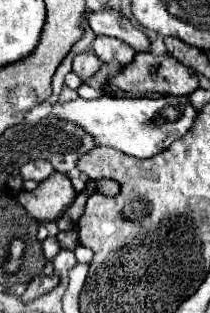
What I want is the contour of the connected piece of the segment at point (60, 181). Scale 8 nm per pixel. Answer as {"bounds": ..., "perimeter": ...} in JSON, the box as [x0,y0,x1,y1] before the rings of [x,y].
{"bounds":[19,171,77,221],"perimeter":[[[55,171],[41,181],[35,191],[21,191],[19,203],[37,221],[57,221],[75,197],[77,191],[73,189],[69,175]]]}

